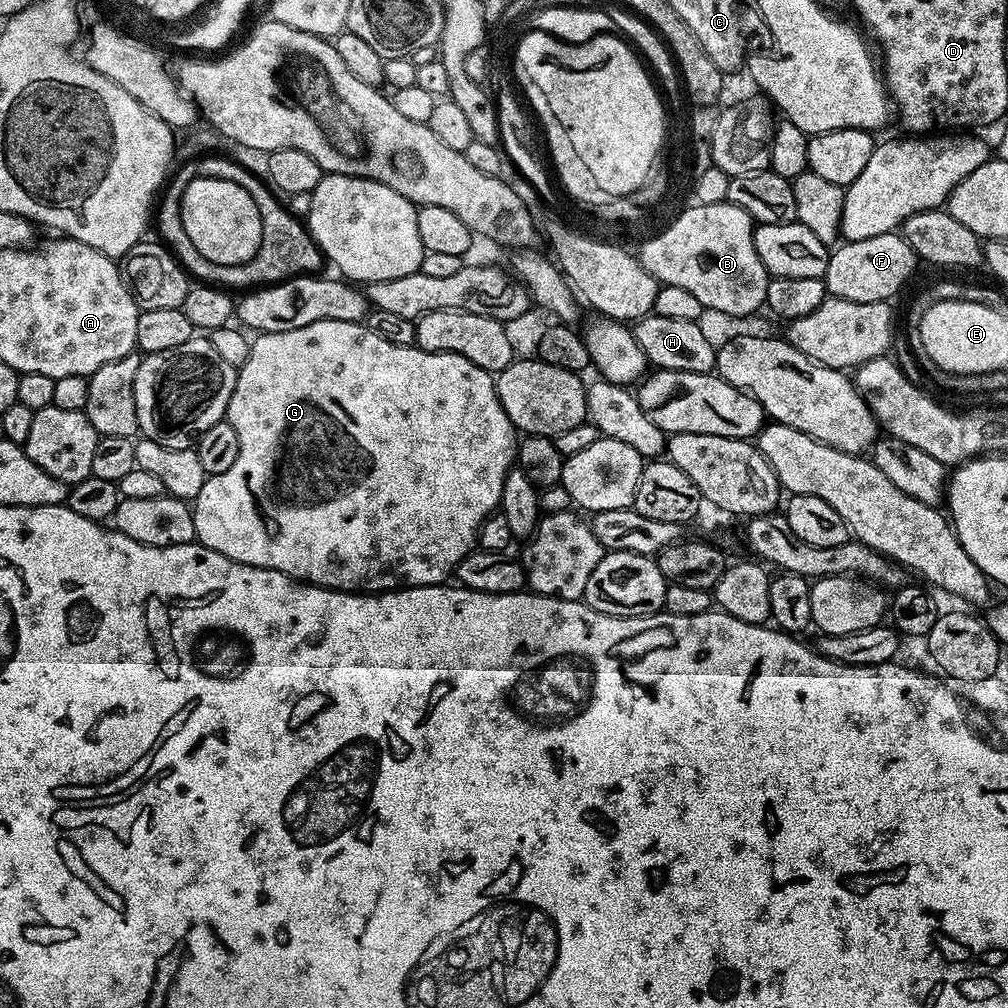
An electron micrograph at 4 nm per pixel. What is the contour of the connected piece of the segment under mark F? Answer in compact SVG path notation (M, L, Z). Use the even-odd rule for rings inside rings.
M899 231L841 243L831 249L826 274L822 277L829 297L850 302L888 302L912 276L918 265L915 250Z

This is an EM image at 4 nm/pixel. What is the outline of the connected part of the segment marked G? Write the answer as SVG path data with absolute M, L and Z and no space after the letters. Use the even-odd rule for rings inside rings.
M323 320L322 322L314 322L310 326L302 326L298 330L265 332L257 335L255 339L251 341L252 349L246 358L246 362L236 373L234 394L228 403L226 419L228 423L234 426L234 434L238 434L238 458L234 461L234 466L230 466L230 470L226 470L226 474L214 474L207 477L202 490L196 495L195 501L191 505L196 540L206 545L210 550L214 550L234 562L278 570L294 580L314 584L317 588L331 588L334 592L379 594L401 588L425 588L431 584L444 584L447 581L447 576L451 577L455 573L457 566L462 562L462 558L469 556L477 547L480 528L484 525L485 520L499 509L506 474L514 467L516 459L518 430L510 422L506 410L502 410L502 402L496 393L496 381L493 373L482 370L482 366L474 366L474 362L470 362L470 358L462 358L458 354L427 352L415 346L411 348L394 346L394 342L386 342L386 338L378 338L378 334L374 334L374 330L370 330L367 323L364 322L355 324L354 322Z

